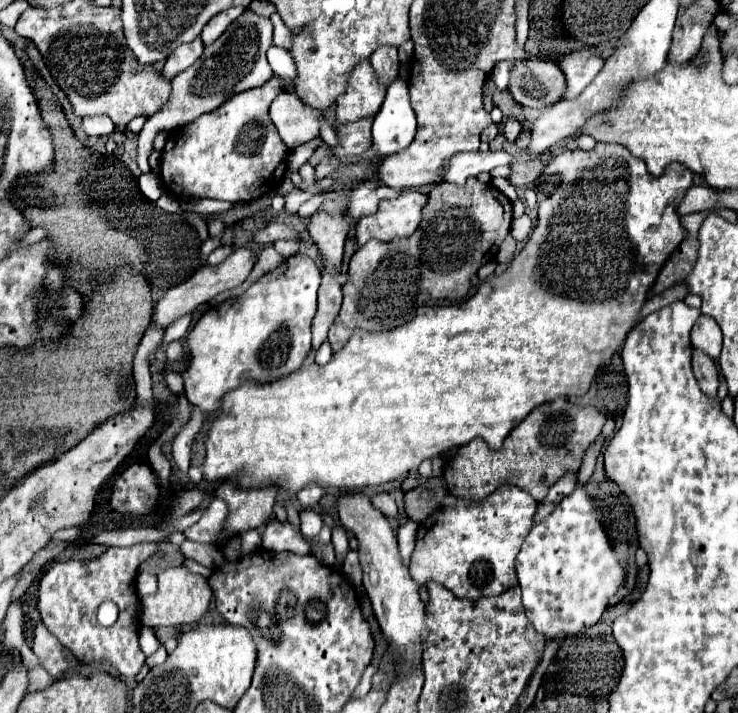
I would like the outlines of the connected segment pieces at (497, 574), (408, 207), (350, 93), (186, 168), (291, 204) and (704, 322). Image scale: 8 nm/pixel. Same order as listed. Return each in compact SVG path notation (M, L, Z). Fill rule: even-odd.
M502 485L482 501L458 499L454 507L442 507L434 511L430 517L426 517L420 523L418 529L418 541L410 563L412 579L418 585L436 581L446 589L450 589L456 597L464 597L464 599L480 599L480 597L504 593L506 589L518 583L514 571L514 559L522 547L522 541L526 539L526 535L534 525L532 519L536 513L536 505L538 503L524 489L516 485Z
M408 189L396 199L380 201L380 207L374 215L358 221L356 243L364 245L370 239L392 241L396 237L412 235L422 219L422 207L426 205L426 199L426 193Z
M362 61L348 75L348 91L336 103L336 121L346 125L348 121L358 121L366 117L374 117L384 101L386 89L380 87L370 61Z
M274 75L262 87L236 93L236 97L224 101L220 109L170 131L160 163L160 175L166 189L172 195L184 193L228 203L254 201L278 189L286 175L290 149L280 139L278 129L268 115L268 107L282 91L282 81Z
M314 183L314 185L310 185L308 189L304 189L304 191L300 191L300 189L296 189L296 191L292 191L290 195L286 195L286 211L290 211L290 213L296 213L298 211L298 207L302 205L302 203L306 203L310 197L314 197L316 193L318 193L318 183Z
M700 315L692 329L692 347L706 353L710 359L718 359L722 349L722 333L720 327L708 315Z

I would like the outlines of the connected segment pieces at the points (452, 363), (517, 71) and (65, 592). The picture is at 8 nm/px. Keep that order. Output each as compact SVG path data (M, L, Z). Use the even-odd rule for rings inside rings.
M596 143L596 147L590 149L590 151L582 151L582 149L564 151L564 153L556 155L544 169L554 169L558 175L562 175L562 183L560 183L560 187L556 189L554 195L550 195L546 201L538 203L538 225L536 225L534 233L530 235L530 241L526 243L526 247L512 259L510 267L508 267L502 275L492 277L490 281L486 279L486 281L478 287L478 291L476 291L468 301L462 301L462 303L458 303L458 305L420 307L420 309L416 311L416 317L414 317L408 325L396 327L396 329L392 329L392 331L384 331L384 333L364 333L362 329L356 329L356 333L350 337L350 341L344 345L344 349L336 351L336 353L332 355L332 359L328 361L328 365L324 365L324 367L316 367L316 365L312 363L312 365L306 365L306 367L298 369L296 373L290 373L288 377L284 377L284 379L280 379L280 381L274 381L272 385L252 385L252 381L248 381L248 383L240 385L238 389L228 391L228 395L224 395L224 399L222 399L222 409L220 409L220 413L210 421L210 427L208 427L206 437L204 437L204 445L206 445L206 459L204 459L204 463L202 463L204 479L206 479L206 481L224 481L224 479L234 479L234 477L238 477L238 483L240 483L242 487L250 487L250 485L252 485L252 487L264 487L264 485L270 485L270 481L272 481L274 485L280 485L280 487L286 491L286 497L296 495L300 489L304 489L304 487L306 487L308 483L312 483L312 481L320 483L326 491L332 491L332 493L336 493L336 491L338 491L338 493L358 491L358 489L368 487L368 485L382 485L382 483L394 481L394 479L398 479L400 475L404 475L404 473L408 473L408 471L416 471L418 465L420 465L424 459L432 459L432 457L436 457L436 455L440 455L440 453L444 453L444 451L448 451L448 449L452 449L452 447L462 447L462 445L470 443L470 441L476 439L476 437L480 437L482 441L486 441L488 447L490 447L492 451L496 451L496 449L502 447L502 441L506 439L506 435L508 435L508 433L510 433L510 431L512 431L512 429L514 429L514 427L516 427L516 425L518 425L534 407L538 407L538 405L542 405L542 403L548 403L548 401L552 401L552 399L556 399L556 397L570 397L570 395L582 395L582 393L586 393L588 387L590 387L592 383L592 379L594 379L594 375L596 375L596 371L598 371L600 367L604 367L604 365L612 359L612 355L616 355L616 353L622 351L622 343L624 343L626 335L632 331L632 327L636 325L638 315L640 315L640 309L642 309L642 305L646 303L648 291L650 291L650 287L654 285L654 281L656 281L656 277L658 277L662 265L666 263L666 259L672 255L672 251L674 251L674 249L682 243L682 239L686 237L686 229L684 229L682 223L680 223L680 215L678 215L676 207L680 205L680 201L682 201L684 195L686 195L686 193L682 193L682 191L688 191L688 189L692 187L692 171L690 171L686 165L682 165L682 163L670 163L670 165L664 169L664 173L662 173L660 177L654 177L654 175L650 175L642 165L636 165L636 167L634 167L634 155L632 155L626 147L622 147L622 145L618 145L618 143Z
M522 59L512 69L508 89L522 107L544 109L564 99L566 77L552 61Z
M136 543L132 547L108 549L92 561L64 561L54 563L38 587L38 611L42 623L58 641L68 647L84 663L108 663L122 677L134 677L144 665L144 653L138 647L140 629L140 599L136 595L134 579L140 563L150 559L158 551L156 543ZM114 601L120 609L118 621L110 627L102 627L96 621L100 603Z

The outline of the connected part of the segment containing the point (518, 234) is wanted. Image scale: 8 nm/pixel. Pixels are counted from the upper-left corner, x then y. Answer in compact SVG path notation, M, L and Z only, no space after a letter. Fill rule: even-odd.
M524 213L522 217L518 217L518 219L514 219L514 221L512 221L510 235L514 237L514 241L516 241L516 243L526 241L526 237L530 235L530 231L532 231L532 219L530 219L526 213Z

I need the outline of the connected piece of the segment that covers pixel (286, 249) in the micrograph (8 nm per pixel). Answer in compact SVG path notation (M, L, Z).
M278 239L276 243L274 243L274 249L282 255L282 257L290 257L290 255L294 255L294 253L298 253L298 249L300 249L300 245L296 243L296 241L286 241L286 239Z

